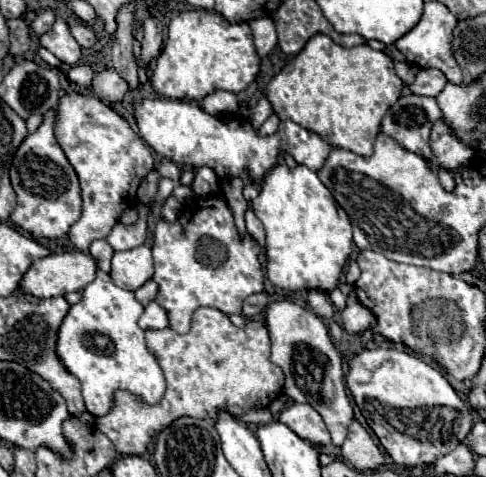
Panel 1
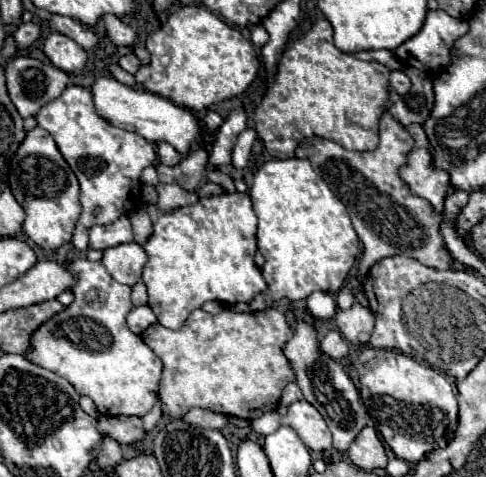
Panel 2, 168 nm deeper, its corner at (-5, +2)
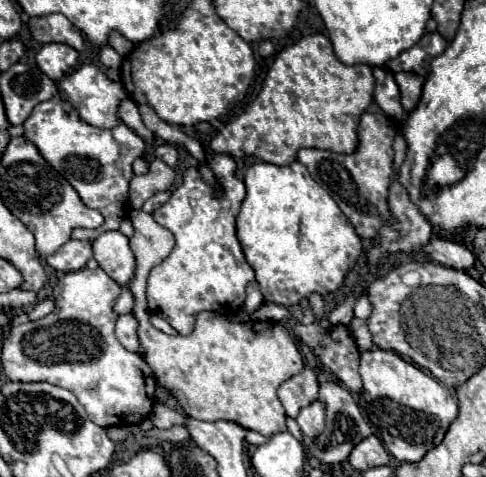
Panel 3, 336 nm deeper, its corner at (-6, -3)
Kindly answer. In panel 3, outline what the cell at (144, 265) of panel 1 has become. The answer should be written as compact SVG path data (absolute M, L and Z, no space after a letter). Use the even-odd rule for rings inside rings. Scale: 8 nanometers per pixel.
M106 231L94 243L94 259L98 265L118 283L130 285L136 273L136 257L130 249L130 241L120 231Z

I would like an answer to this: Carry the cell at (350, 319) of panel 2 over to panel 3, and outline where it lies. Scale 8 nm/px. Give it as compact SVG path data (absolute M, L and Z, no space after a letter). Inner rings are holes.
M354 317L354 319L350 321L350 325L348 325L348 331L352 333L354 343L356 343L356 347L358 347L358 351L360 351L360 353L364 353L364 351L372 349L372 345L374 345L374 343L372 343L372 335L370 335L368 325L366 325L366 321L364 321L364 319Z

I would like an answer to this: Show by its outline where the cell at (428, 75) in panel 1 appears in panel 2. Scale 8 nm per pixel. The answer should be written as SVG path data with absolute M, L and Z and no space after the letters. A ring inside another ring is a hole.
M399 70L391 72L391 78L389 78L389 82L391 82L391 88L393 88L393 92L397 92L397 94L405 94L405 92L411 88L411 82L409 82L409 78L407 78L403 72L399 72Z

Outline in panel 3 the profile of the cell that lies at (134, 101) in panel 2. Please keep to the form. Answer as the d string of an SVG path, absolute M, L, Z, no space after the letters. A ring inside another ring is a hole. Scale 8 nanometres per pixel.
M96 65L78 67L76 71L60 79L58 87L66 95L66 99L72 103L72 107L76 107L76 111L86 123L100 127L100 129L114 129L116 125L122 123L122 119L118 117L118 107L124 99L128 99L128 93L120 81L108 79Z

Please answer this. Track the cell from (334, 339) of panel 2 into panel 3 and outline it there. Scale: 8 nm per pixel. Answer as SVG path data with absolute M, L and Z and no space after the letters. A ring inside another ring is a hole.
M304 367L302 373L280 385L278 399L282 401L286 415L296 417L302 407L308 407L318 399L318 375L318 367Z

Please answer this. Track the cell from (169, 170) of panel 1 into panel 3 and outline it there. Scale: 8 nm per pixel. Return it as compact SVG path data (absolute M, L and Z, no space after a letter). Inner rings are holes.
M170 143L158 145L158 147L156 147L156 157L158 157L160 161L164 161L166 165L176 167L176 163L178 163L178 149L172 147Z

